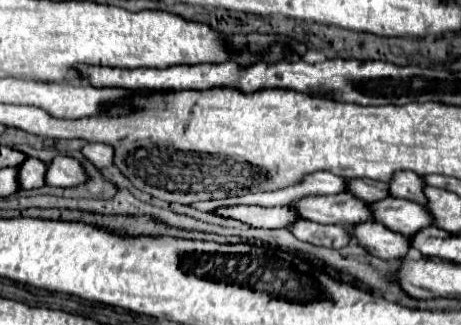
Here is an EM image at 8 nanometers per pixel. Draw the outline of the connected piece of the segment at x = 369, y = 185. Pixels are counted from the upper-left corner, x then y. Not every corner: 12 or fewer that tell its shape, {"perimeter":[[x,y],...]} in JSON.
{"perimeter":[[349,180],[347,192],[371,204],[389,196],[377,180]]}

